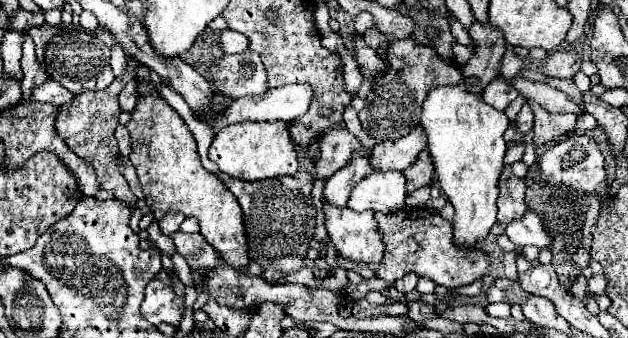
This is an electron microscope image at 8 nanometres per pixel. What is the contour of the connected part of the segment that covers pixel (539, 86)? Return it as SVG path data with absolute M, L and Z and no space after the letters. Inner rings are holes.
M516 76L512 80L512 86L518 90L518 94L524 100L532 100L532 102L540 104L550 114L564 114L564 112L578 114L580 112L580 106L576 106L564 92L560 92L544 82L532 82L522 76Z

